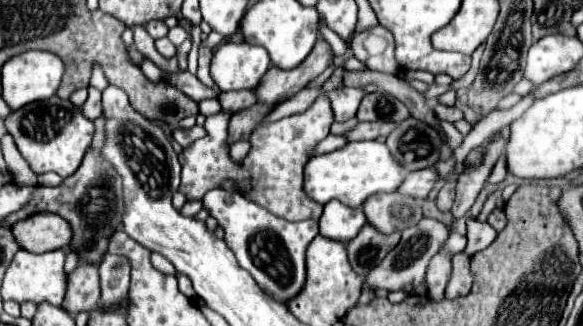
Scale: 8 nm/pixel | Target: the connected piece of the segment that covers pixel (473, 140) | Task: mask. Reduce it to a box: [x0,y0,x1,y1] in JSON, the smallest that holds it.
[453,95,534,175]

